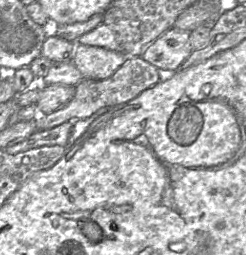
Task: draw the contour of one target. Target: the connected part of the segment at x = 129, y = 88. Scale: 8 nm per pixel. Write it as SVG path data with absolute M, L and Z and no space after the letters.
M127 57L126 61L111 77L103 80L83 79L80 81L75 86L75 95L71 101L50 114L38 117L36 120L37 130L47 130L65 122L88 118L104 107L123 105L157 84L164 76L157 67L142 57Z

